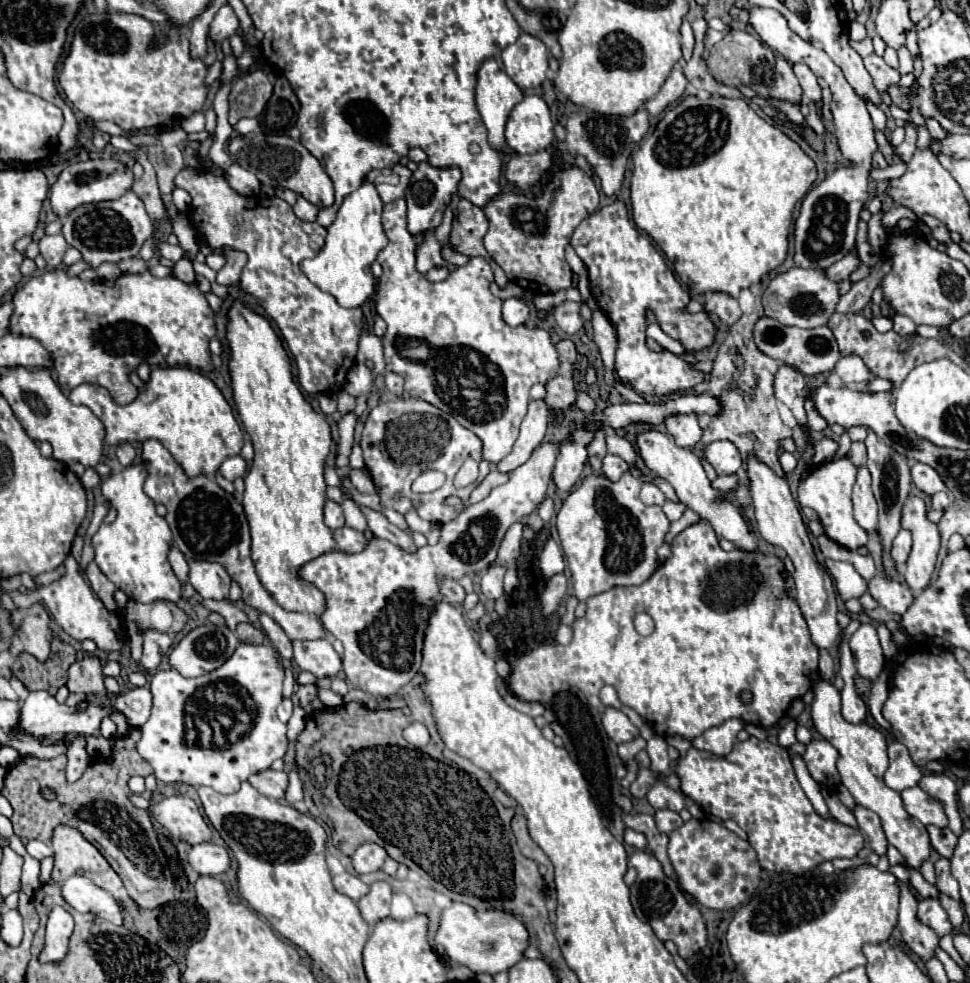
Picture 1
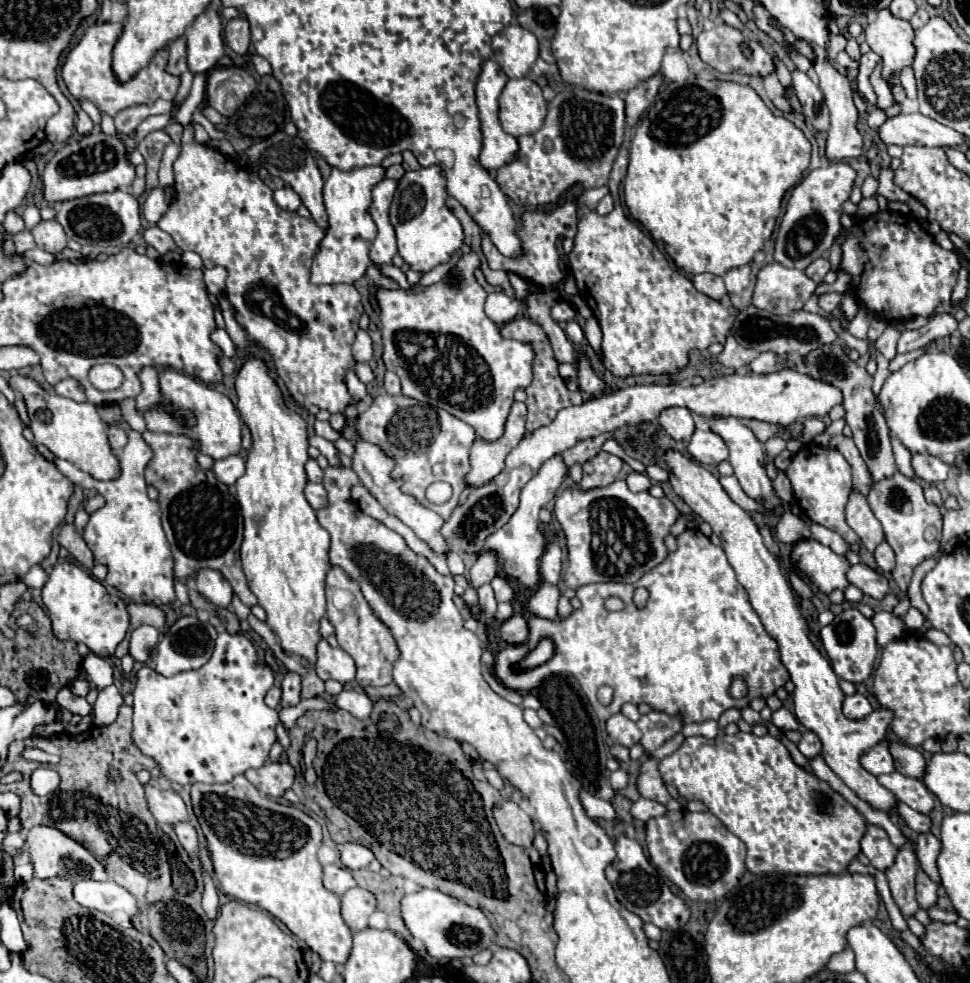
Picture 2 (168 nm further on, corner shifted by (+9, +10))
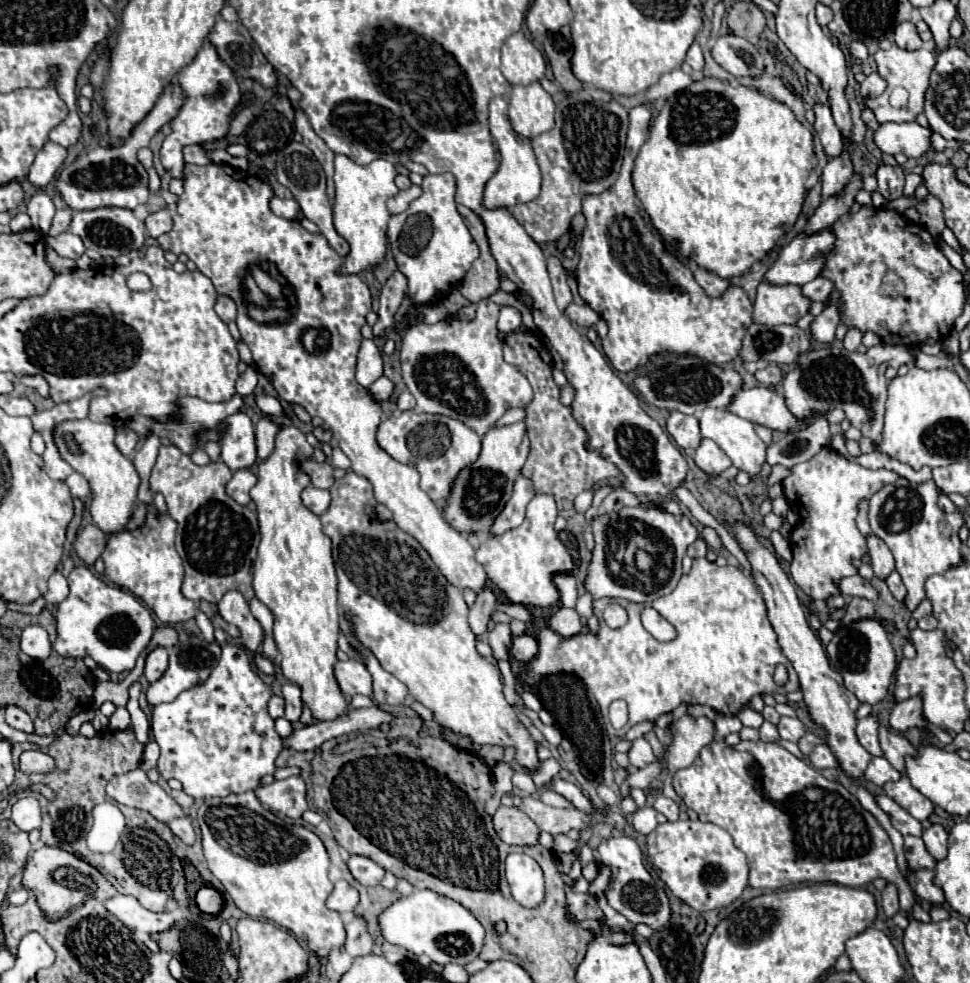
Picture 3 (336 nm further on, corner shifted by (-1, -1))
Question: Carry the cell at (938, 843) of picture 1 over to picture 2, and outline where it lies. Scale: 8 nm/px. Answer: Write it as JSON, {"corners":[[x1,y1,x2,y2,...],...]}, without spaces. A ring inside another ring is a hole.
{"corners":[[896,800,896,814,904,820,904,824,916,832,930,832,930,818,920,814,920,812,914,812,910,806,902,804,900,800]]}

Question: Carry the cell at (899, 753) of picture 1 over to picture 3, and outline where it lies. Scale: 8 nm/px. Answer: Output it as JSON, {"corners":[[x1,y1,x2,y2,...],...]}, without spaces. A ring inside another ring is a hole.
{"corners":[[874,757,866,771,864,771,864,779,874,783,876,787,884,787,884,783,888,781,898,781,902,775,886,761,886,757]]}

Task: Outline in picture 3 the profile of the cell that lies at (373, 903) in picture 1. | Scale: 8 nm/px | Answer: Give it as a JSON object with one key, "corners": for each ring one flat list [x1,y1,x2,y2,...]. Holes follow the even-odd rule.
{"corners":[[354,915,352,921,346,925,346,953,352,957,366,955,374,947,374,939,368,933,368,921,362,915]]}

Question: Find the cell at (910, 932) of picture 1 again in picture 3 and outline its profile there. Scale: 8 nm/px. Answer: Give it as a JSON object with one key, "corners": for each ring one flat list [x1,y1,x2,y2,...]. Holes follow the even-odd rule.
{"corners":[[904,837,904,851,906,851,906,861,912,871,918,869,934,869,936,861,934,857,926,851,924,841,920,837]]}

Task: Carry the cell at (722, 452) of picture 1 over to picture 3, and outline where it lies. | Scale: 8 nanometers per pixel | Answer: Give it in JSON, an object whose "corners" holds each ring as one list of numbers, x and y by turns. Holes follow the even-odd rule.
{"corners":[[702,439,700,447,694,453,694,463,708,475,718,475,732,467,728,455,724,455,724,451,712,439]]}

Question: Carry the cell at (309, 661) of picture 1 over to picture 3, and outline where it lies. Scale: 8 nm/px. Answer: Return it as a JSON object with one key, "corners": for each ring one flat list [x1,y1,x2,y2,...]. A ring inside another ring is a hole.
{"corners":[[356,659,338,661,334,665,334,675,340,685,340,691,346,697,352,697,356,693,372,695,372,677,362,661,356,661]]}

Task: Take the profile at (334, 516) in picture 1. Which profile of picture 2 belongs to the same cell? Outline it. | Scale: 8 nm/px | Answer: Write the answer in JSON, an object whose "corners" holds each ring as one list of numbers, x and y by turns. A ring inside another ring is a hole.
{"corners":[[308,482,306,488,304,488,304,494,306,494,306,500,310,502,310,506,314,510,322,508,326,504,326,490,322,484,316,484,316,482]]}

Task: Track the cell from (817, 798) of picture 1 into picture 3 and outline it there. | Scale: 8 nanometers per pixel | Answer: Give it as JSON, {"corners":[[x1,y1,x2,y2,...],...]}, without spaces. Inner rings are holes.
{"corners":[[749,706,742,708,738,712,737,717,740,719,743,726,755,729,759,729,764,722,762,714,754,711]]}

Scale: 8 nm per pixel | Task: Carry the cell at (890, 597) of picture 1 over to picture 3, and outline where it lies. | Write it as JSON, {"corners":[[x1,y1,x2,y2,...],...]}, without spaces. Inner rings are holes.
{"corners":[[852,575,852,577,846,577,840,581,840,591,842,595,846,597,864,597,864,599,870,599,870,601,876,601,878,599,878,591,870,585,868,579,862,579,860,575]]}

